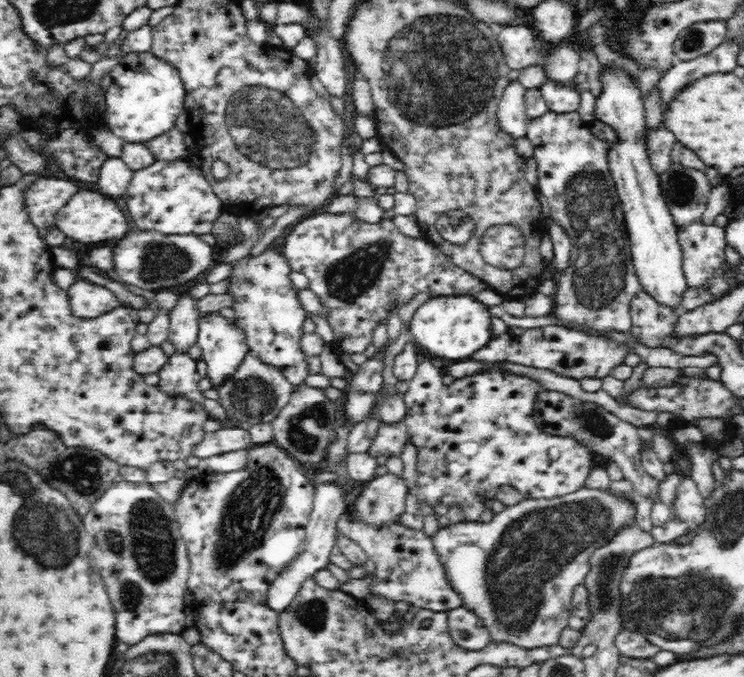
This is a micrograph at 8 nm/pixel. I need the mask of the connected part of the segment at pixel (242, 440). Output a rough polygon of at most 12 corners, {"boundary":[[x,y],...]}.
{"boundary":[[223,426],[195,447],[202,459],[248,449],[248,430]]}

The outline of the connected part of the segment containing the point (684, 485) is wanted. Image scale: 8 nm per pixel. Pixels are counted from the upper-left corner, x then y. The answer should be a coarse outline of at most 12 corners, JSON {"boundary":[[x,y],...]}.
{"boundary":[[681,471],[671,518],[693,525],[704,518],[702,493]]}

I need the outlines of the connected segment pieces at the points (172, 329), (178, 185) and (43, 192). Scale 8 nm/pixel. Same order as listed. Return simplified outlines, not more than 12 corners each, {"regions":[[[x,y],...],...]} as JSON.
{"regions":[[[183,292],[168,310],[178,352],[197,342],[199,300]],[[183,159],[134,171],[140,231],[210,233],[222,207]],[[42,176],[28,188],[31,221],[47,244],[66,236],[54,214],[79,190],[78,180]]]}

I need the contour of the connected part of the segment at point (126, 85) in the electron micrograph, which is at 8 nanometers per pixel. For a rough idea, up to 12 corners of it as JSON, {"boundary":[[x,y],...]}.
{"boundary":[[152,52],[109,72],[104,121],[142,143],[174,127],[185,84]]}

